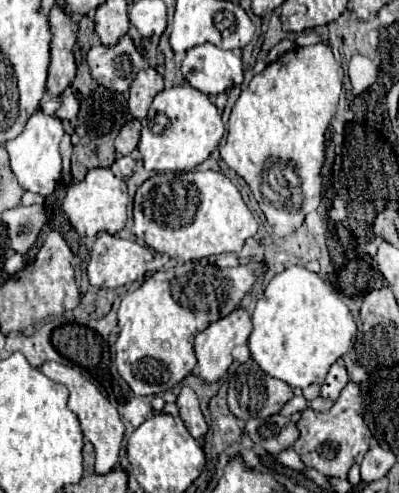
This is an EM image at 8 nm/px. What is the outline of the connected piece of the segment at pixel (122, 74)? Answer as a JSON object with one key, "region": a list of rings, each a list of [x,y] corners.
{"region":[[[123,36],[115,46],[93,46],[87,54],[87,64],[93,80],[115,92],[127,92],[135,74],[147,68],[129,36]]]}

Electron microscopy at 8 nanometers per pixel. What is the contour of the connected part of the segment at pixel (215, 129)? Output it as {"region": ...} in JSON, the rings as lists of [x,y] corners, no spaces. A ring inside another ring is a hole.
{"region":[[[189,84],[173,86],[155,96],[149,116],[141,128],[139,152],[145,162],[145,170],[153,172],[187,172],[209,158],[223,138],[223,122],[217,116],[215,104],[209,96],[191,88]]]}

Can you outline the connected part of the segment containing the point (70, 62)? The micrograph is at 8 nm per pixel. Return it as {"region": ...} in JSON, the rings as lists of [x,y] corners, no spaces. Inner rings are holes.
{"region":[[[53,6],[49,12],[51,26],[51,66],[47,76],[47,92],[61,96],[75,80],[73,46],[77,36],[77,22],[63,12],[61,6]]]}

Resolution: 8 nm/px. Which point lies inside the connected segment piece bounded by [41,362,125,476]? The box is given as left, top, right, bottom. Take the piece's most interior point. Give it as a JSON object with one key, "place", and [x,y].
{"place":[101,424]}

